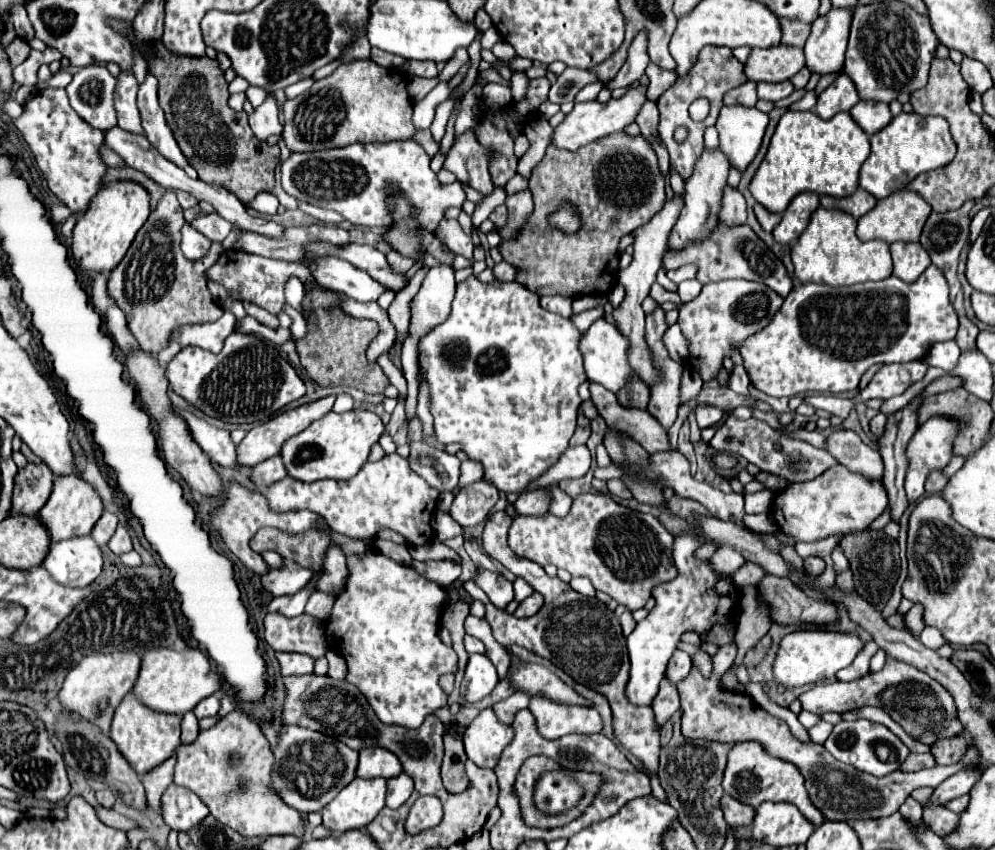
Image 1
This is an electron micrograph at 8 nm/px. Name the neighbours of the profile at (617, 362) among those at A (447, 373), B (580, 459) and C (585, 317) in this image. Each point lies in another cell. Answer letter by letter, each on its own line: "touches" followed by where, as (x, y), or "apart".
A: touches (582, 357)
B: apart
C: touches (591, 324)

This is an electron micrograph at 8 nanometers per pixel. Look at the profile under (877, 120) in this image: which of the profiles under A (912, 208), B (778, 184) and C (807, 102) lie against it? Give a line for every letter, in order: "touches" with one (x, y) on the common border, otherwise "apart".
A: apart
B: touches (858, 124)
C: apart

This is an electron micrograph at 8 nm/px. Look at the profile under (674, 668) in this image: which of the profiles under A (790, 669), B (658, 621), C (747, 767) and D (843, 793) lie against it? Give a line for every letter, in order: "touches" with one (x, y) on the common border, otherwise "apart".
A: apart
B: touches (667, 662)
C: apart
D: touches (687, 676)

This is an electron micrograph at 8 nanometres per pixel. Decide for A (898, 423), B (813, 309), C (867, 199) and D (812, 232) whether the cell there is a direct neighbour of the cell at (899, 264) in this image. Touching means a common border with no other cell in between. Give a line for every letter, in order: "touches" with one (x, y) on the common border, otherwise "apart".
A: apart
B: touches (913, 280)
C: apart
D: touches (891, 258)

